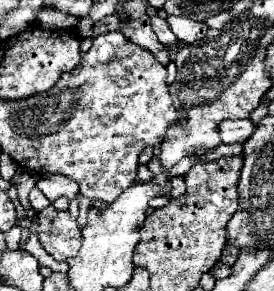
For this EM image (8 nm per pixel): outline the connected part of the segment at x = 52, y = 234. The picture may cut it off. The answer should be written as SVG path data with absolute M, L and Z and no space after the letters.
M44 210L38 214L38 234L44 250L58 262L76 256L82 246L82 236L70 212Z

